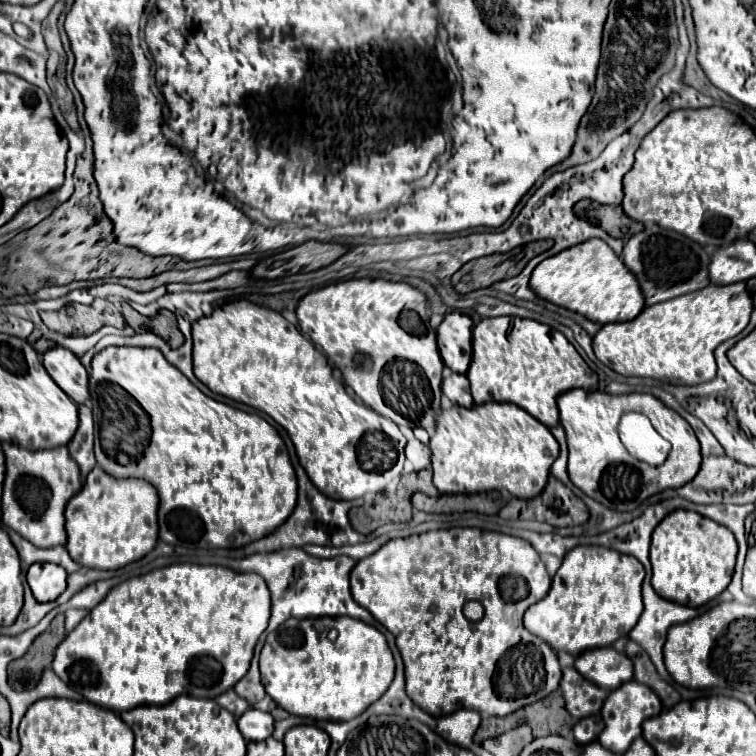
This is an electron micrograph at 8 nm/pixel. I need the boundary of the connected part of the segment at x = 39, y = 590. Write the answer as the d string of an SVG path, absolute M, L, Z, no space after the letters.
M31 564L27 570L29 588L39 602L55 600L67 586L67 572L57 564Z

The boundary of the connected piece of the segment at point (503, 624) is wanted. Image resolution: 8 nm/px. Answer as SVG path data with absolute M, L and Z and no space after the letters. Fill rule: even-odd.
M481 528L431 530L417 536L395 538L381 546L375 554L359 560L351 570L351 594L355 602L369 610L373 618L395 636L405 662L407 694L419 708L433 716L445 716L459 708L471 708L487 716L507 716L527 704L543 700L559 688L561 666L555 650L525 630L521 620L523 612L531 604L539 602L547 594L549 586L551 576L527 540ZM467 600L479 600L483 604L483 620L469 622L463 616L461 610ZM527 640L535 640L535 652L543 664L543 676L539 676L539 684L535 684L535 692L531 692L531 696L523 696L523 700L507 700L495 692L495 668L499 668L499 660L503 660L511 648L527 644Z

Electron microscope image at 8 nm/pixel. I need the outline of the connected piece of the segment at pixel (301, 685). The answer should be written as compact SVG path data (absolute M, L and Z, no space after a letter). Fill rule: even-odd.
M291 618L269 632L259 658L265 692L289 714L313 720L351 720L389 688L395 662L385 636L355 618ZM335 630L335 638L329 634Z

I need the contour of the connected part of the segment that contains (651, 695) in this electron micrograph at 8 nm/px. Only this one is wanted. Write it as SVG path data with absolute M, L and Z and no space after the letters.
M631 680L627 684L619 686L617 690L613 690L607 696L607 700L605 700L603 708L601 708L601 716L605 720L605 730L601 732L599 742L607 750L611 750L615 754L623 754L631 746L631 742L641 736L643 720L647 720L651 716L657 716L661 710L663 710L663 706L661 706L659 696L651 688L647 688L645 684L639 684L639 682Z

